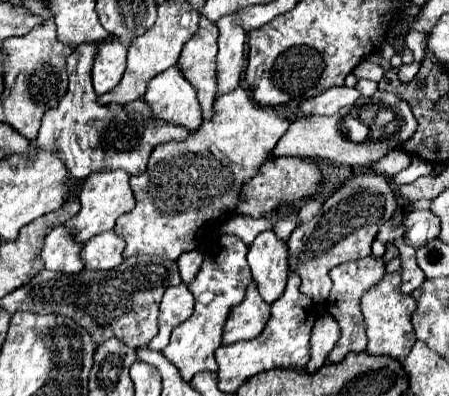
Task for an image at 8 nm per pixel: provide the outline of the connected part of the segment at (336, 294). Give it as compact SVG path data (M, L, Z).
M371 255L365 257L365 259L357 259L357 261L349 261L349 263L333 267L333 271L331 271L333 289L331 289L331 295L329 295L327 313L339 323L341 335L339 335L339 341L335 343L333 351L327 357L329 363L341 361L351 351L365 351L365 347L367 347L367 335L365 335L365 323L363 323L363 313L361 313L359 305L361 305L363 293L367 289L371 289L373 285L377 285L383 275L385 275L385 263L383 263L383 259L375 259Z

